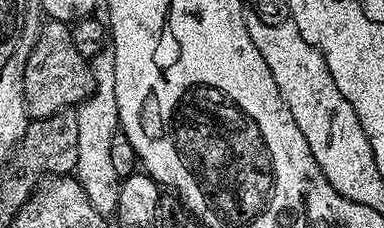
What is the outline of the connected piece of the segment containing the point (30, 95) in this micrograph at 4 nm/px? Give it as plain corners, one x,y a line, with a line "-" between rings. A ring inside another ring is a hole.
46,20
23,71
23,95
30,118
50,117
60,109
77,107
93,94
93,89
92,67
83,55
79,55
72,28
63,21

